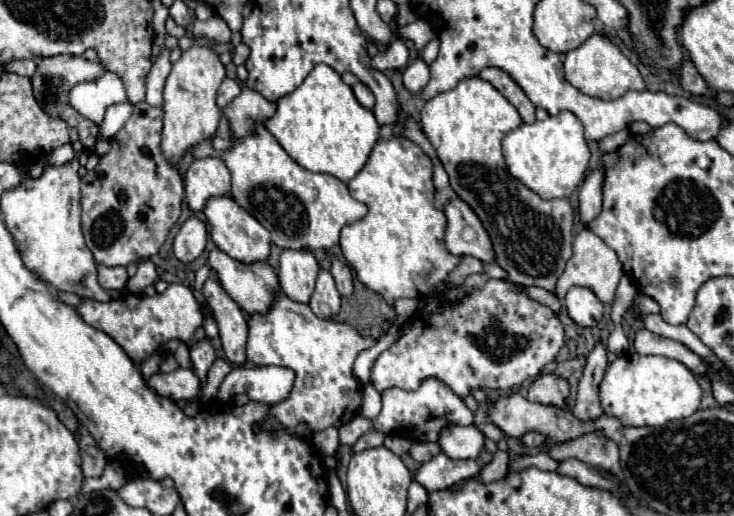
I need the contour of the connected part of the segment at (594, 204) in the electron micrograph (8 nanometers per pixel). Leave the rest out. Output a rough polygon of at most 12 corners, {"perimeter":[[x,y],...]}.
{"perimeter":[[594,168],[580,188],[584,224],[602,210],[604,168]]}

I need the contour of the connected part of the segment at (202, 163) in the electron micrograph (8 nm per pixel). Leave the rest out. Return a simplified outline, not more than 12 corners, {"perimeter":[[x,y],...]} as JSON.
{"perimeter":[[220,158],[194,160],[184,176],[184,200],[202,212],[212,196],[230,192]]}

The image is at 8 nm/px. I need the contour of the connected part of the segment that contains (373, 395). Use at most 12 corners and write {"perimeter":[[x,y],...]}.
{"perimeter":[[374,386],[362,388],[358,414],[374,420],[382,408]]}

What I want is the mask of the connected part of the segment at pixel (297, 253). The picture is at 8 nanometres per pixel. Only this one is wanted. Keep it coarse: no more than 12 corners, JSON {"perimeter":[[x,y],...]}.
{"perimeter":[[282,250],[280,290],[306,304],[320,266],[310,250]]}

